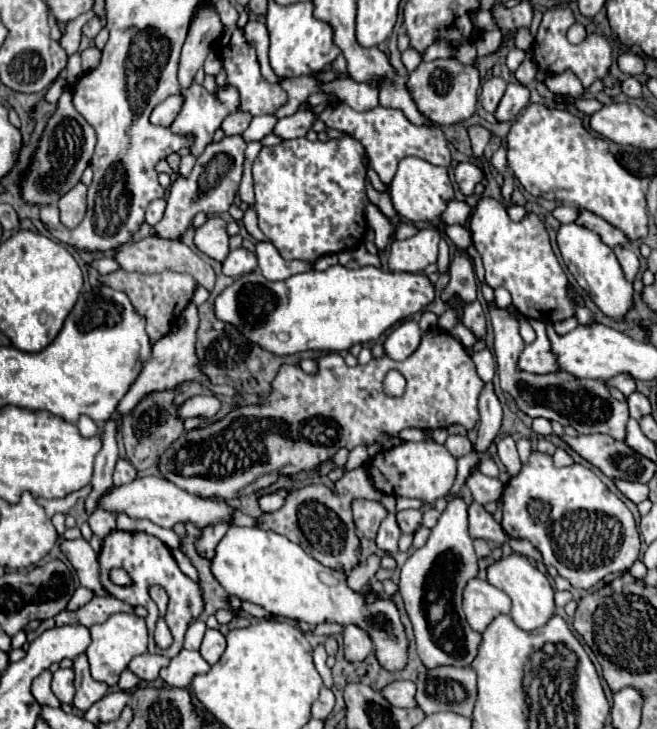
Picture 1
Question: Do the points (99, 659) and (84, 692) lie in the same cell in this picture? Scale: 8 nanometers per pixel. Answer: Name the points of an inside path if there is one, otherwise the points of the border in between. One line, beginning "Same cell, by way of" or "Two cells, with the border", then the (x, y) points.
Two cells, with the border (85, 654), (90, 665), (92, 678), (94, 678), (95, 681), (107, 684), (111, 689)

